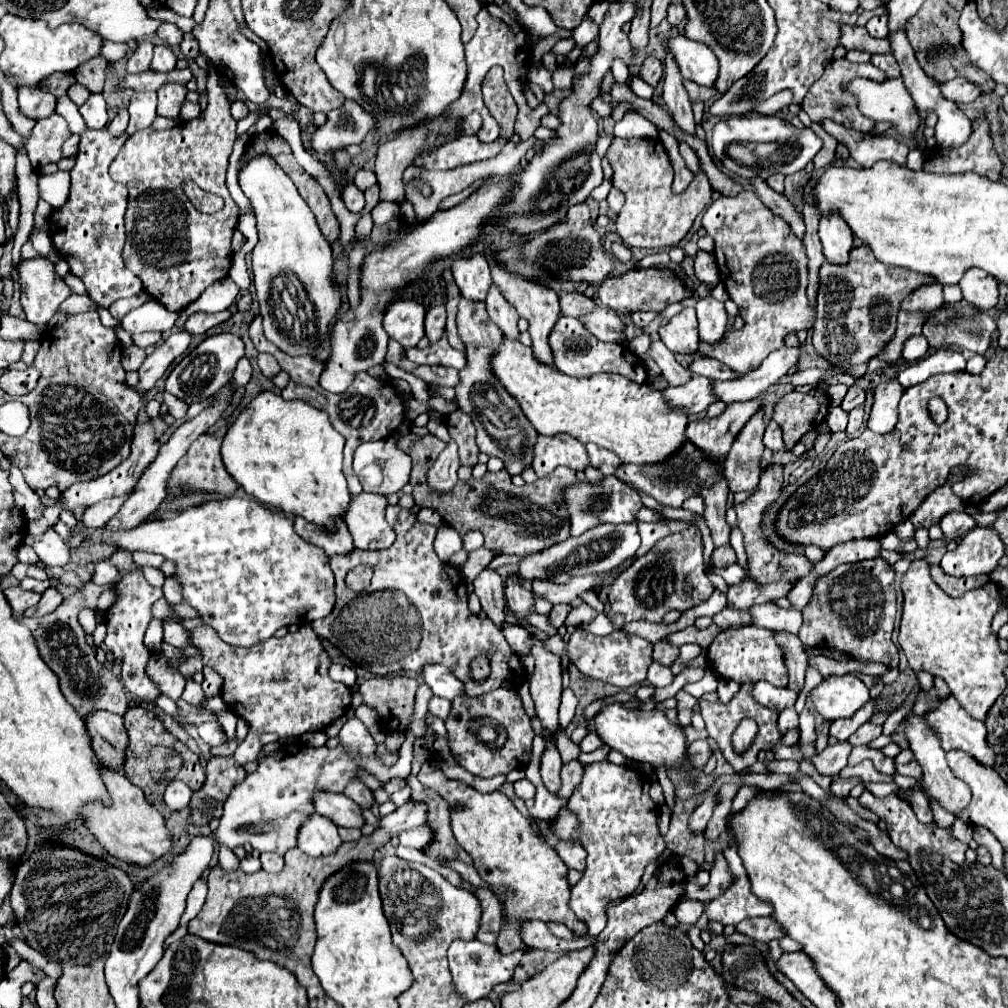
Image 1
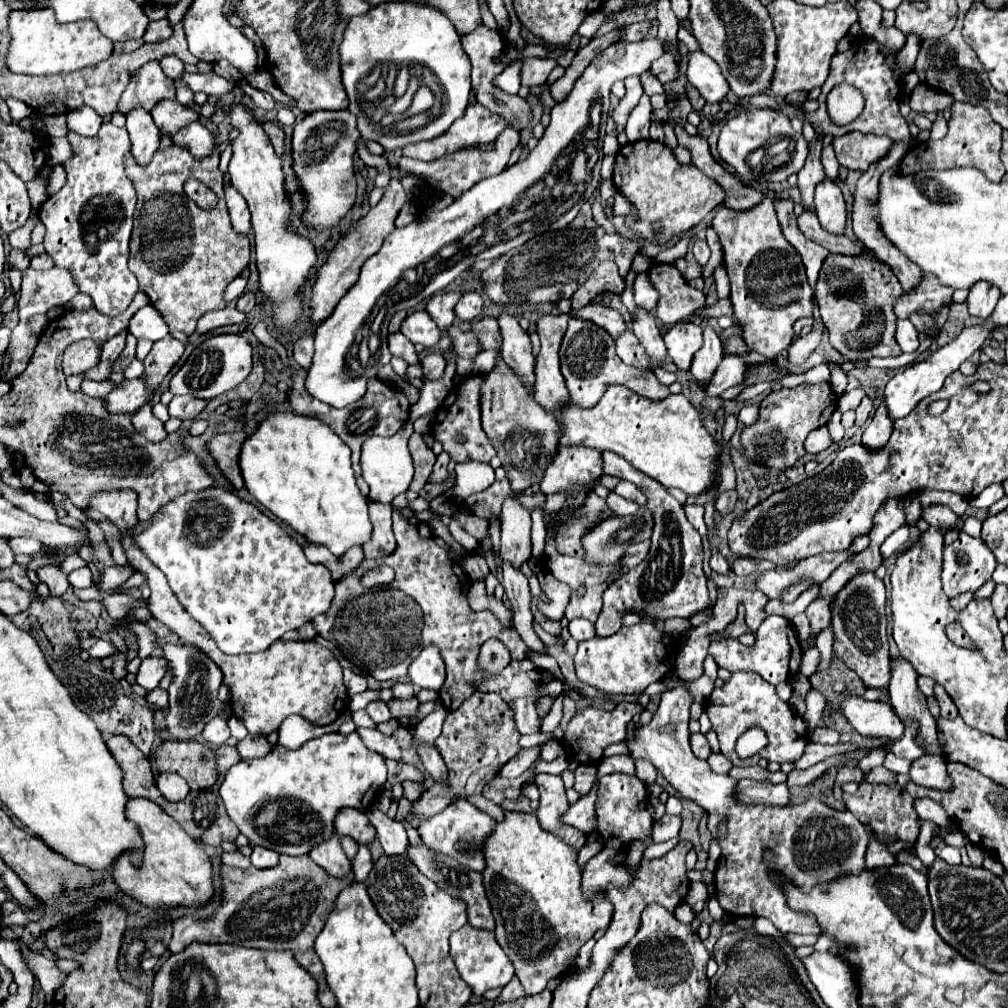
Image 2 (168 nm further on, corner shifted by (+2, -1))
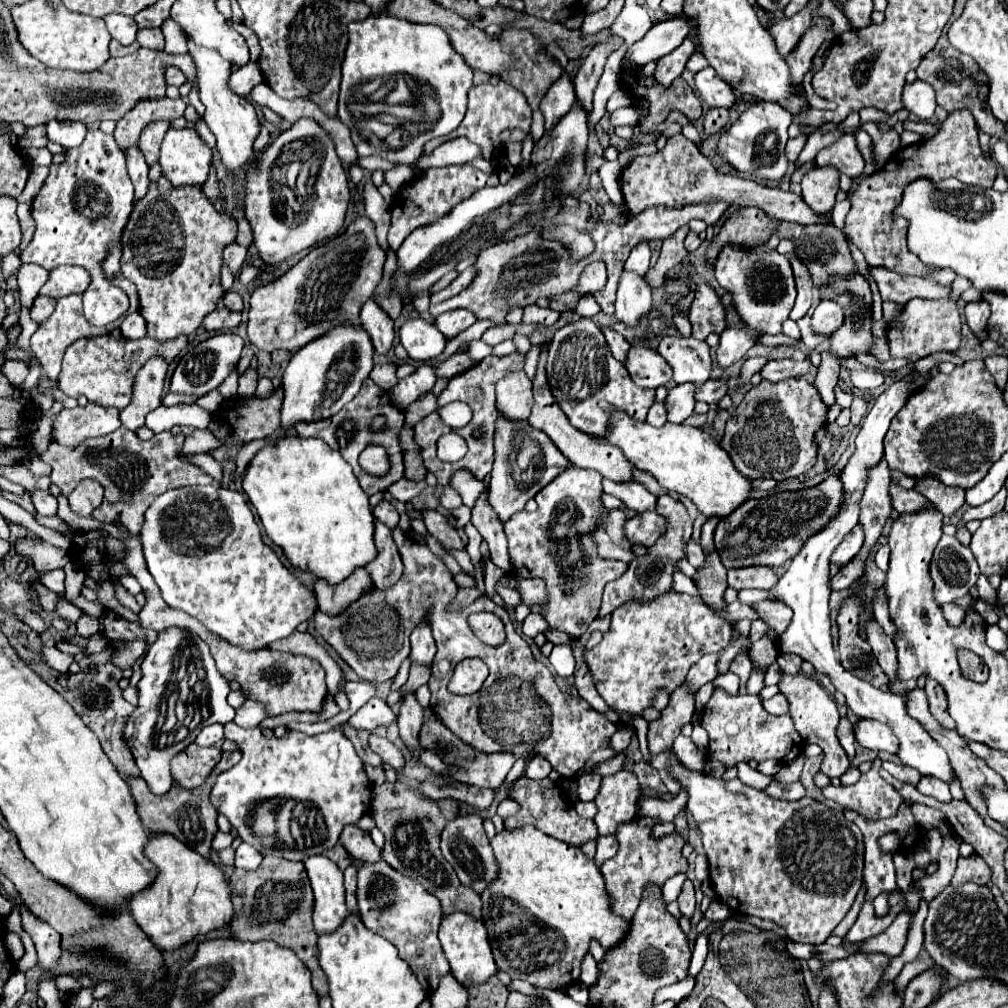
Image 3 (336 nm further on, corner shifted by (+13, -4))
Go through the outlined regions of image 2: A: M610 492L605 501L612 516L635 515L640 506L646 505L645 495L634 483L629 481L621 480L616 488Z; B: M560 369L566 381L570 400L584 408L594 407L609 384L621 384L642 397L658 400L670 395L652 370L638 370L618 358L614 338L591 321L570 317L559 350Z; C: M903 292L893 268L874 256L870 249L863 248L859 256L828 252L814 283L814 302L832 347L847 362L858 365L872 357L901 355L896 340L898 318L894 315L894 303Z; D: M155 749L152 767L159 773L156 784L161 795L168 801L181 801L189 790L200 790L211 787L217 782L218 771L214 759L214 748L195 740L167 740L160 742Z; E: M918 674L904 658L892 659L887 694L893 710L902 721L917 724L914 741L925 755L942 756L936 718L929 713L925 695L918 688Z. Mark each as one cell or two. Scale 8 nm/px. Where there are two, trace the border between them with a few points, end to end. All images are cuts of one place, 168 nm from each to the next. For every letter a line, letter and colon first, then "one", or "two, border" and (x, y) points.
A: two, border (614, 490), (616, 494), (640, 505)
B: one
C: one
D: two, border (159, 774), (163, 772), (179, 774), (190, 789)
E: one

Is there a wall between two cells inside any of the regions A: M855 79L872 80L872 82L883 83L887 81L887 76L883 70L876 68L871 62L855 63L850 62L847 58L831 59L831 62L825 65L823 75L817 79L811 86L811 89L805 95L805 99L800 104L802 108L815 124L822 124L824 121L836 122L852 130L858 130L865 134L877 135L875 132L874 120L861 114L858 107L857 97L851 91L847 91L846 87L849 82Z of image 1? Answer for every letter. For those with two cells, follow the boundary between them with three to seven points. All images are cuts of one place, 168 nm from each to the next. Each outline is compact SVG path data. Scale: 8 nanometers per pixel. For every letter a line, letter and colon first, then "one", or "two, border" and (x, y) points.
A: one

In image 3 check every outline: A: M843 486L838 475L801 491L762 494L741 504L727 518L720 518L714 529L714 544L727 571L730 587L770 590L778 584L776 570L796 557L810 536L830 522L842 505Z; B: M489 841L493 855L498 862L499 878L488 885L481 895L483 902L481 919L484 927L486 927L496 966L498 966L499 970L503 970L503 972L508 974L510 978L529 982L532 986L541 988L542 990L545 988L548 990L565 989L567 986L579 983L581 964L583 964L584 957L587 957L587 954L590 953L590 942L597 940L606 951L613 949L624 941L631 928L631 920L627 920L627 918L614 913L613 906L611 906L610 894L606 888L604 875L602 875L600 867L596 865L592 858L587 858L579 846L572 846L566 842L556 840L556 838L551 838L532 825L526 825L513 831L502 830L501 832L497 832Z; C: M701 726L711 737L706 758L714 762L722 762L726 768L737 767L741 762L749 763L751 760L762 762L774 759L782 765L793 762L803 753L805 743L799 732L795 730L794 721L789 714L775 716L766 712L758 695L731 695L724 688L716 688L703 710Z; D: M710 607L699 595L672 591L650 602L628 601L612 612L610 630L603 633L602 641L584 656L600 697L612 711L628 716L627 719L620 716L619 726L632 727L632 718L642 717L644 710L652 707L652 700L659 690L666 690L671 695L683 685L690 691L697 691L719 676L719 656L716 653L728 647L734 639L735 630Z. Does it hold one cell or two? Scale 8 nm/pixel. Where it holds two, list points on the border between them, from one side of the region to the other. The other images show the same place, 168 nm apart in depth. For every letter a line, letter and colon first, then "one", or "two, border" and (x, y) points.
A: two, border (726, 570), (760, 564), (772, 567), (775, 570)
B: one
C: one
D: two, border (715, 653), (705, 654), (700, 658), (687, 671), (683, 684)

